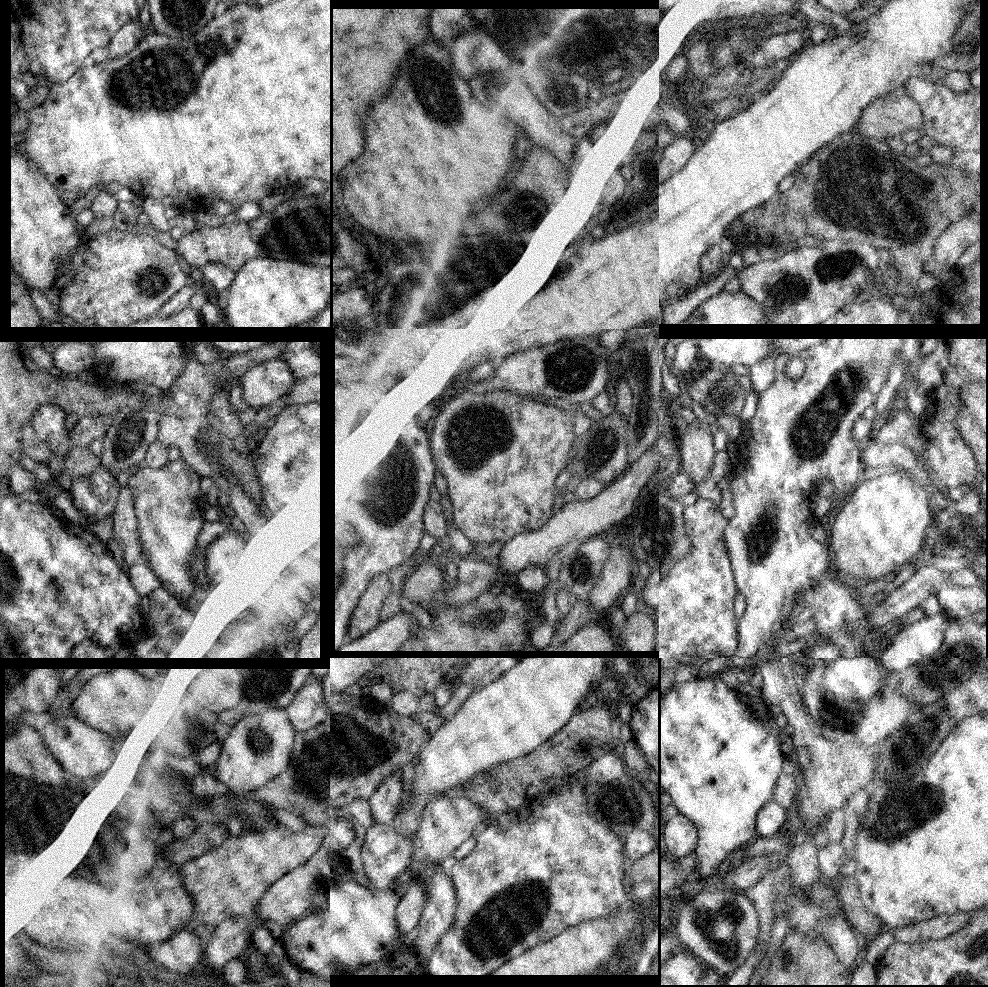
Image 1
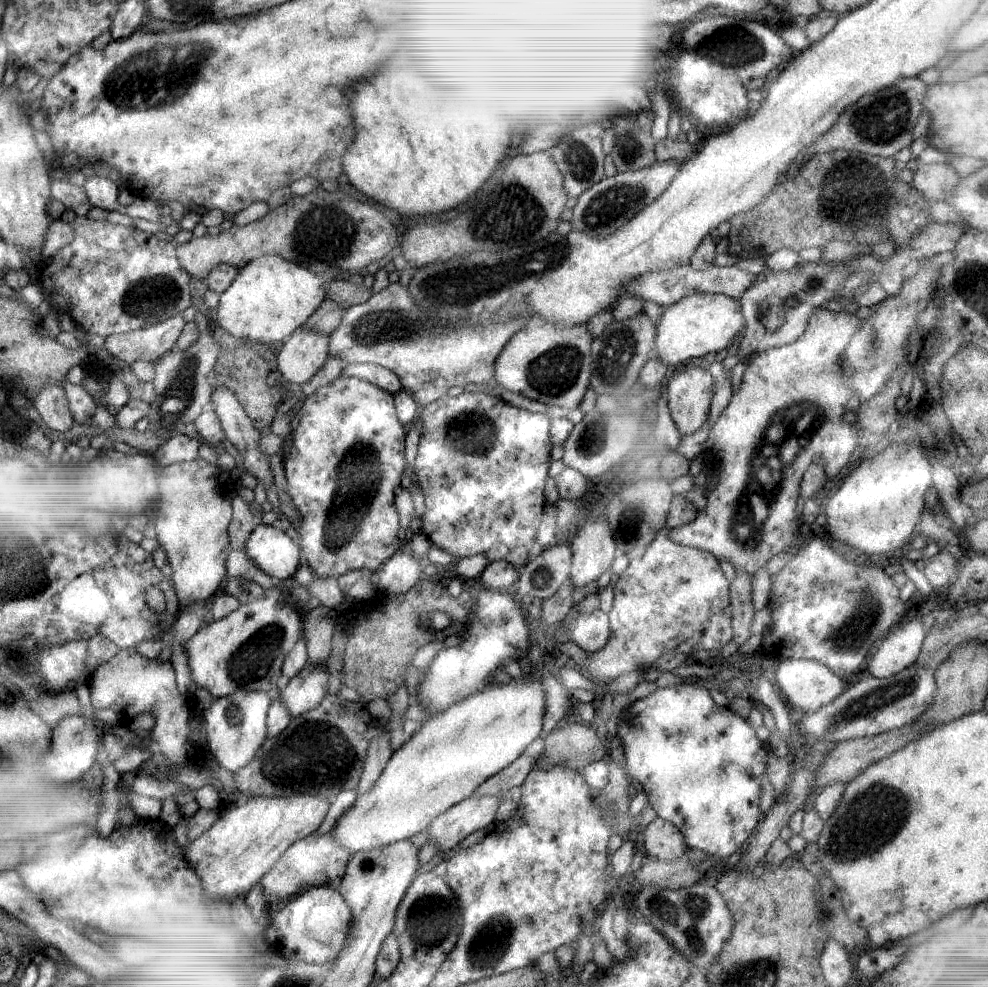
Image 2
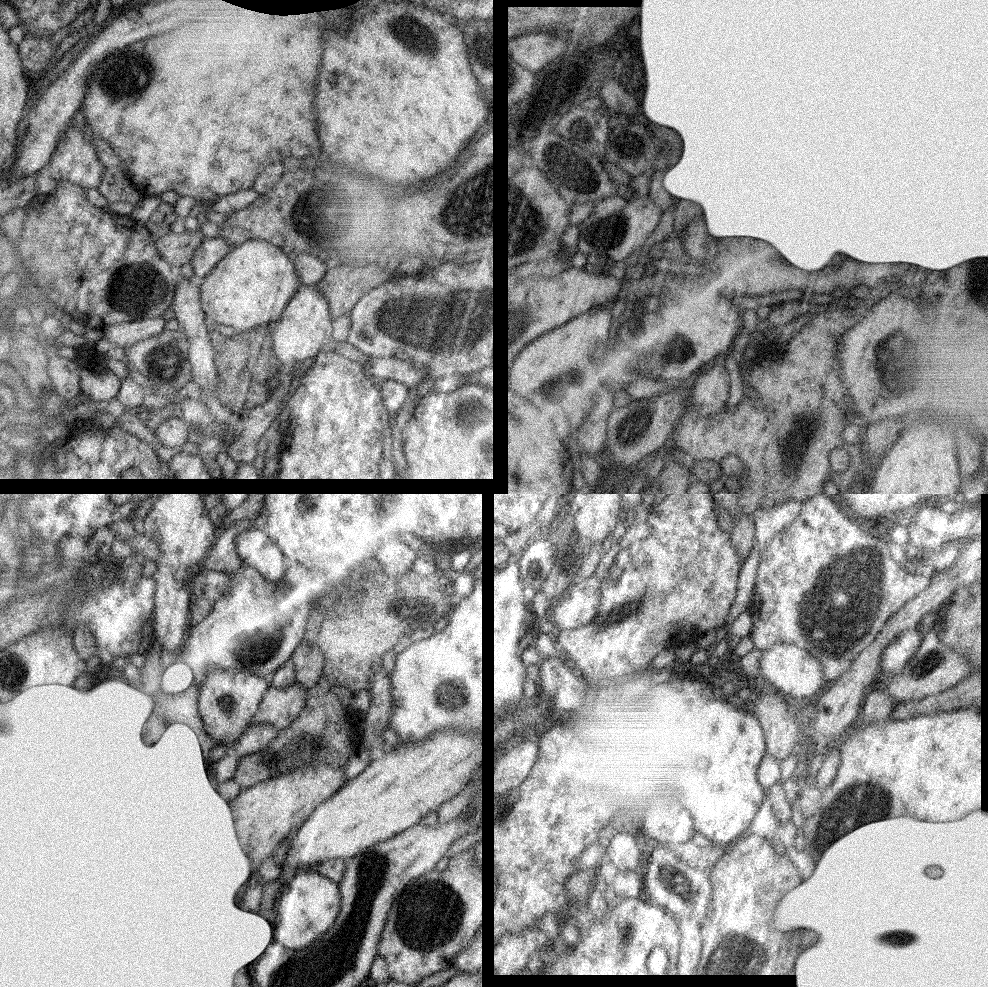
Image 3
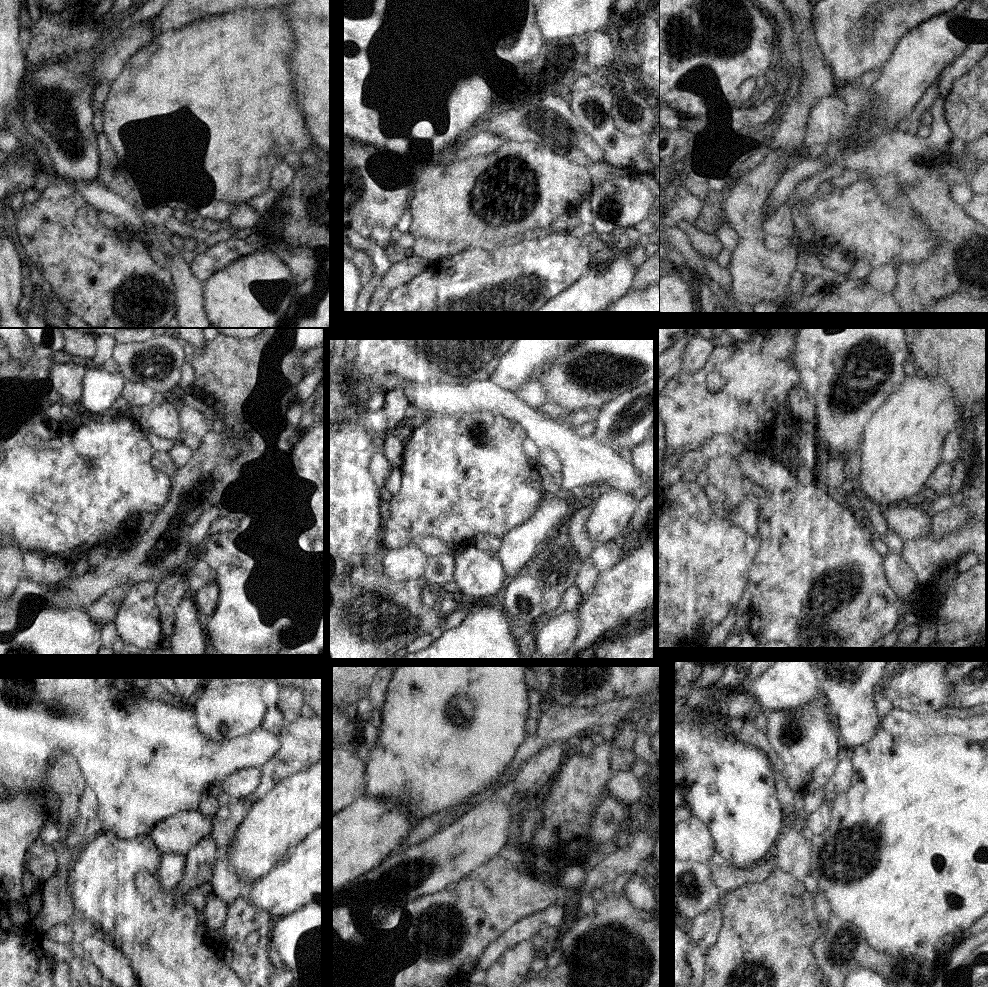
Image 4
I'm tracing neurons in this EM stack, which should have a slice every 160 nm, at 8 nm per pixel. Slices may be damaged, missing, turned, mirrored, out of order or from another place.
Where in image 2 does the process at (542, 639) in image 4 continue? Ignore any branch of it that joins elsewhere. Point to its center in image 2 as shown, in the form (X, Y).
(592, 632)

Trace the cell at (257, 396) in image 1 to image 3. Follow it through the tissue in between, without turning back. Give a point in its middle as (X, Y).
(305, 329)

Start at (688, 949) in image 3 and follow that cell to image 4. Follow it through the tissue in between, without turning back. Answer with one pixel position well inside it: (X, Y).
(705, 928)

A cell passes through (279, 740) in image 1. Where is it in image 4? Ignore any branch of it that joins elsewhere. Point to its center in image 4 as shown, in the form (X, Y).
(224, 711)

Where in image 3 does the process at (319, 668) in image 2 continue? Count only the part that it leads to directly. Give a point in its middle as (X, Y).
(280, 707)

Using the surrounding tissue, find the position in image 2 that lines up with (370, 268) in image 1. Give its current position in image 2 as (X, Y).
(383, 259)

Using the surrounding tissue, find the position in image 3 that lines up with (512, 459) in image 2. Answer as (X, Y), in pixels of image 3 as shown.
(532, 459)

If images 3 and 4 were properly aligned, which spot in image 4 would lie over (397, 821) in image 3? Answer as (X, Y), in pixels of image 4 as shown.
(405, 836)

